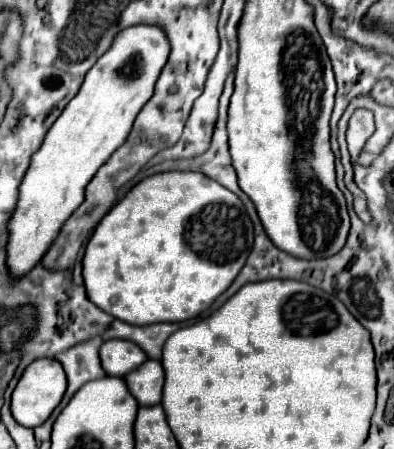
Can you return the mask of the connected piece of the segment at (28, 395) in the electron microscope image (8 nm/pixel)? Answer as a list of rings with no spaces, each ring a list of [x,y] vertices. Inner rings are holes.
[[[35,360],[33,364],[29,364],[13,392],[13,400],[11,400],[11,412],[13,418],[23,424],[25,428],[37,428],[41,426],[51,412],[57,408],[57,404],[61,402],[63,394],[67,388],[67,380],[65,380],[65,370],[61,368],[61,364],[57,360]]]

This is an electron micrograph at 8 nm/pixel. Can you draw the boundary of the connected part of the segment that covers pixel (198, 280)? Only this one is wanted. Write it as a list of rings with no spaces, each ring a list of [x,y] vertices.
[[[197,172],[153,174],[135,184],[97,224],[83,258],[89,300],[127,324],[183,322],[197,318],[231,286],[253,248],[253,222],[243,202],[219,182]]]

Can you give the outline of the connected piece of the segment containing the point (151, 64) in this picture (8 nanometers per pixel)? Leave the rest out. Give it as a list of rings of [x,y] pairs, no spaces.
[[[157,24],[123,28],[113,46],[87,72],[79,94],[45,134],[43,146],[33,154],[31,166],[19,188],[19,202],[9,220],[7,266],[13,276],[33,268],[55,240],[61,224],[81,204],[85,186],[107,158],[119,148],[133,126],[135,116],[155,92],[155,82],[169,58],[169,38]]]

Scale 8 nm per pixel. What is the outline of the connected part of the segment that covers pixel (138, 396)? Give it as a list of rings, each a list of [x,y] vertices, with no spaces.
[[[147,360],[141,364],[141,368],[137,368],[137,372],[129,372],[129,376],[125,376],[125,382],[139,406],[161,404],[165,384],[165,370],[161,362]]]

